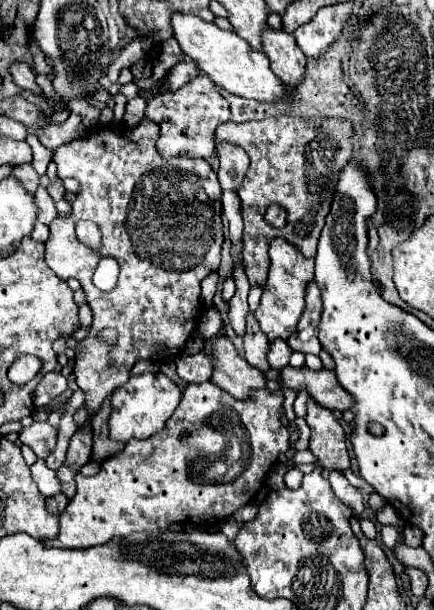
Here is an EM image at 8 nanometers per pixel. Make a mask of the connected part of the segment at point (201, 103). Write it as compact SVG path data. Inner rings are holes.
M206 76L190 80L176 92L166 92L148 102L146 118L158 122L160 138L156 142L158 154L164 158L188 156L188 158L210 158L214 152L214 130L218 124L230 120L228 100L222 98L218 86Z

